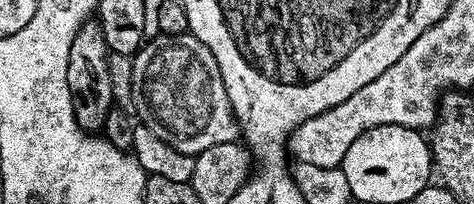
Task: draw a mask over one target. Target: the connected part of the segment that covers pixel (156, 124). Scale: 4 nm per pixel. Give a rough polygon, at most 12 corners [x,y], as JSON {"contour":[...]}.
{"contour":[[144,40],[134,116],[182,153],[239,141],[213,51]]}

